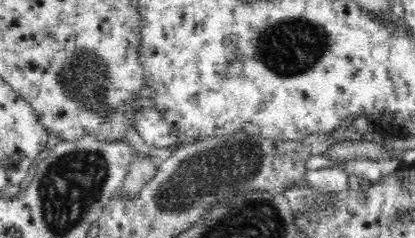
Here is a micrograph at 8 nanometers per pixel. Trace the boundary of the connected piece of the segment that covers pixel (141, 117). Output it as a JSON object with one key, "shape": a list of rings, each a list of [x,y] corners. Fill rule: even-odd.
{"shape":[[[154,108],[136,111],[133,128],[147,145],[169,148],[178,142],[178,136],[172,132],[171,126],[162,120]]]}

